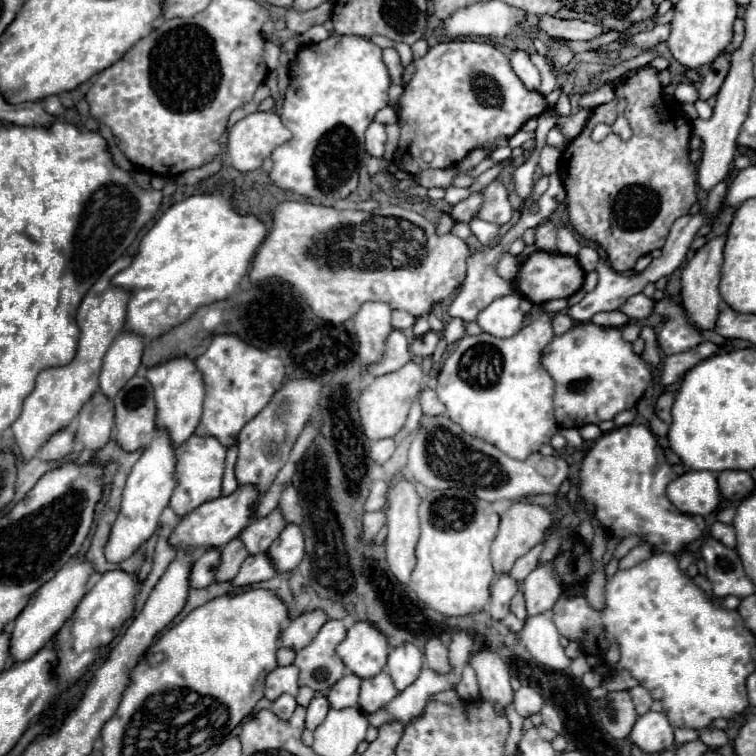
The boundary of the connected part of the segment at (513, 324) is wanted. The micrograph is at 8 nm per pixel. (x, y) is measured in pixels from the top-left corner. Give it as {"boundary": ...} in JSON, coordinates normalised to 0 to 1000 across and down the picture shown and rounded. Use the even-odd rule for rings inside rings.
{"boundary":[[[681,389],[657,394],[649,399],[631,421],[631,429],[639,439],[657,444],[657,447],[673,447],[684,442],[692,434],[694,415],[687,407],[689,394]]]}

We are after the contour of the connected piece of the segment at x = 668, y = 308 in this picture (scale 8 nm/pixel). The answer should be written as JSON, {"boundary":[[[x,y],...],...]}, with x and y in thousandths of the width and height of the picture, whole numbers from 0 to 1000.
{"boundary":[[[880,394],[874,399],[866,402],[866,413],[874,413],[880,418],[885,418],[885,423],[880,426],[877,437],[869,444],[872,460],[880,468],[890,468],[890,466],[903,466],[903,463],[914,463],[922,455],[930,452],[925,437],[919,431],[911,429],[911,423],[903,415],[903,407],[890,402],[888,394]]]}

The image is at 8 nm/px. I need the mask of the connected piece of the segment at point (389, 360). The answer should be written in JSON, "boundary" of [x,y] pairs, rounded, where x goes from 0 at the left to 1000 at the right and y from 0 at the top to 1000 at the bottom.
{"boundary":[[[520,437],[509,452],[509,468],[504,479],[496,479],[488,484],[488,497],[507,497],[512,492],[522,492],[530,484],[536,484],[541,476],[546,476],[546,468],[541,463],[541,450],[530,437]]]}

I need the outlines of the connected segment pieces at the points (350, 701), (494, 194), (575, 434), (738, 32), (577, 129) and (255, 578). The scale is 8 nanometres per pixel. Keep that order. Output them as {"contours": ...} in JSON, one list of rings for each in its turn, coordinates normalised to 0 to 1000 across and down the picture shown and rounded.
{"contours":[[[[459,889],[451,897],[451,902],[446,902],[446,907],[440,907],[440,913],[435,913],[435,918],[433,918],[433,926],[435,926],[438,937],[454,939],[454,937],[470,934],[472,921],[475,921],[475,907],[478,907],[478,897]]],[[[652,238],[642,251],[639,251],[639,270],[631,280],[631,288],[652,296],[671,296],[676,291],[676,267],[673,267],[673,254],[665,241]]],[[[742,566],[739,574],[753,585],[753,590],[766,593],[766,590],[771,587],[771,579],[766,577],[766,569],[763,569],[763,566]]],[[[975,24],[975,26],[972,26],[972,34],[970,34],[970,53],[967,53],[967,58],[959,63],[959,69],[972,69],[972,66],[980,61],[980,56],[983,56],[983,42],[985,42],[983,26]]],[[[774,143],[774,146],[766,146],[763,151],[753,151],[753,153],[739,153],[737,156],[737,164],[734,169],[742,172],[742,177],[750,183],[750,185],[758,185],[761,180],[769,177],[769,172],[774,169],[776,159],[779,159],[782,148]]],[[[337,733],[337,735],[327,735],[327,741],[319,746],[316,759],[306,767],[306,772],[311,778],[321,778],[321,775],[332,775],[348,767],[361,765],[366,757],[356,741],[353,733]]]]}

